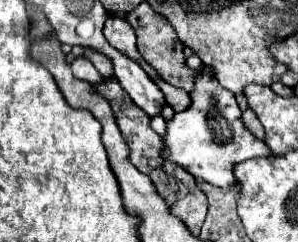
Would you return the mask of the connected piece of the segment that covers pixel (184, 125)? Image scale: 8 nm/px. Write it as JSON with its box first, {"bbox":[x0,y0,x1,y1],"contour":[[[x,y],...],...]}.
{"bbox":[164,69,274,187],"contour":[[[204,69],[198,71],[200,75],[196,77],[194,81],[194,91],[190,93],[190,107],[176,113],[172,121],[168,121],[168,133],[166,133],[166,147],[164,147],[164,157],[182,165],[188,173],[192,173],[198,181],[208,181],[212,185],[218,185],[218,187],[232,187],[232,185],[238,185],[236,181],[236,175],[234,175],[234,165],[246,161],[246,159],[252,159],[252,157],[272,157],[274,153],[270,151],[270,147],[260,141],[256,135],[252,135],[248,131],[248,127],[244,125],[242,121],[242,111],[234,99],[234,93],[230,93],[228,89],[224,89],[216,77],[208,75]]]}

